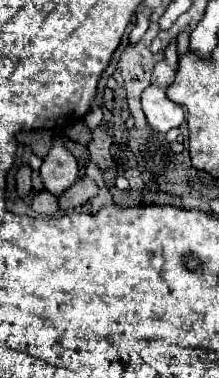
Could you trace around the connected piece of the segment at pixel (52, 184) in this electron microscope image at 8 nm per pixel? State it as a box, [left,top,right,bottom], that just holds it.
[41,138,77,196]

